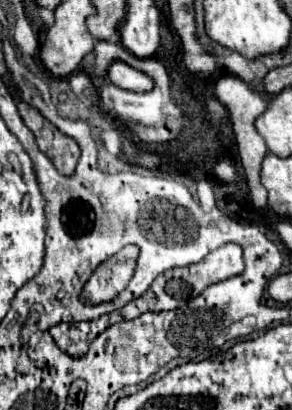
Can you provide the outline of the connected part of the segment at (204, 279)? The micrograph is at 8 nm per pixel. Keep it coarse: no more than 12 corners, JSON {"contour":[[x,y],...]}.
{"contour":[[226,243],[204,261],[174,269],[194,289],[236,277],[244,271],[242,247]]}

